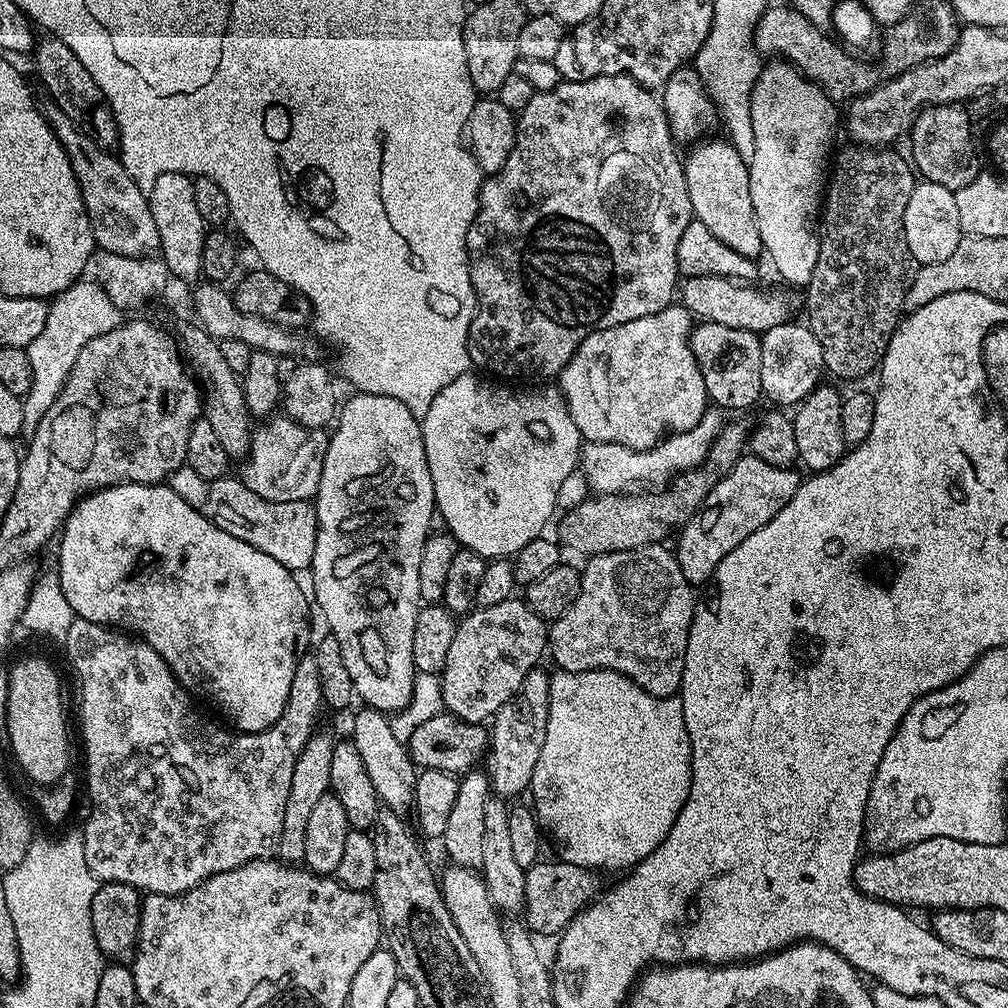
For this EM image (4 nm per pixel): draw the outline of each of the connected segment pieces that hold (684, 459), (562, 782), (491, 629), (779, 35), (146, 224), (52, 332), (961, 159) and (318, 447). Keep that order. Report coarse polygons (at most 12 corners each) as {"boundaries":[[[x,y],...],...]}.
{"boundaries":[[[705,412],[636,452],[588,442],[582,471],[593,493],[660,486],[699,468],[722,427]],[[551,673],[530,796],[555,855],[631,870],[692,781],[679,695]],[[513,598],[457,623],[444,706],[491,721],[537,667],[549,625]],[[773,3],[756,50],[783,58],[834,102],[878,84],[875,70],[794,6]],[[45,103],[97,249],[151,257],[147,195],[123,162]],[[79,280],[49,305],[25,348],[31,438],[87,342],[122,322],[99,281]],[[933,104],[912,123],[911,163],[957,192],[982,171],[967,107]],[[276,414],[238,479],[266,502],[311,501],[329,433]]]}

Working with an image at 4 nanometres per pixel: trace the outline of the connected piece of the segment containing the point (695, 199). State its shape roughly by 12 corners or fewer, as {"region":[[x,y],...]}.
{"region":[[727,139],[683,161],[693,217],[743,256],[764,252],[748,161]]}

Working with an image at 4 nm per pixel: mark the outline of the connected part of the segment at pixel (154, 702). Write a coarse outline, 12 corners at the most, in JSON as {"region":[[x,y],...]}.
{"region":[[76,618],[97,881],[177,896],[282,834],[315,655],[278,722],[211,724]]}

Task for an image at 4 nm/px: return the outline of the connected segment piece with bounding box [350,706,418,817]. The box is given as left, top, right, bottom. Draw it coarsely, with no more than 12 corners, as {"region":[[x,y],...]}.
{"region":[[361,707],[350,739],[383,807],[416,802],[418,769],[392,721]]}

